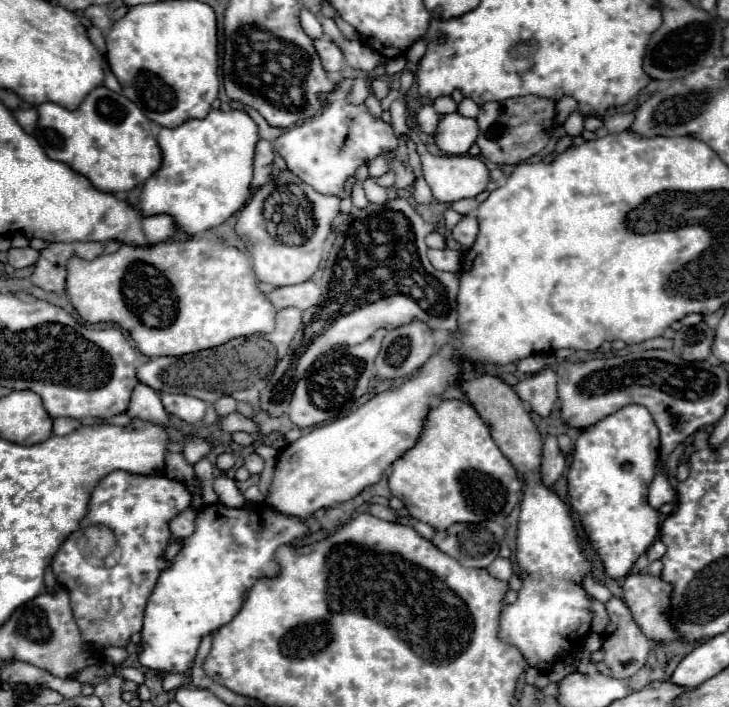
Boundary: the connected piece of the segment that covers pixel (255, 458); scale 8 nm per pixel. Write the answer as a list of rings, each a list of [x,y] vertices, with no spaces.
[[[251,453],[251,455],[245,457],[243,467],[245,467],[249,473],[261,473],[261,471],[263,471],[263,459],[261,459],[257,453]]]

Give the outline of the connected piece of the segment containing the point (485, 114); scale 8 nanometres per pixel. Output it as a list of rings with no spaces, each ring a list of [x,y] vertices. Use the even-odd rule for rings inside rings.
[[[517,97],[509,101],[493,101],[479,107],[477,123],[479,123],[479,137],[477,145],[481,149],[481,155],[497,165],[519,165],[527,161],[529,157],[537,155],[545,149],[545,145],[551,139],[553,133],[553,113],[555,103],[549,99],[539,97]]]

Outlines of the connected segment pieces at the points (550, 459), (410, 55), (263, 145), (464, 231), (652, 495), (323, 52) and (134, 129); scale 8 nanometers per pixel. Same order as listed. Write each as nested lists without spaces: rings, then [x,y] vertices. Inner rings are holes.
[[[545,437],[545,445],[543,445],[543,457],[541,457],[541,465],[539,465],[539,477],[541,483],[551,487],[563,473],[567,467],[567,459],[563,457],[563,453],[557,447],[557,439],[555,437]]]
[[[422,38],[418,39],[407,51],[405,57],[407,61],[419,63],[425,55],[427,45]]]
[[[259,141],[255,149],[255,175],[251,187],[259,187],[271,181],[271,171],[273,171],[273,157],[275,157],[275,147],[269,141]]]
[[[463,217],[455,227],[453,227],[453,239],[461,243],[463,249],[469,249],[475,243],[477,237],[477,219],[475,217]]]
[[[659,459],[659,463],[657,463],[657,475],[655,475],[653,483],[649,485],[649,505],[659,509],[663,503],[669,503],[673,499],[675,499],[675,491],[671,487],[667,475],[663,473],[663,463]]]
[[[321,37],[321,39],[315,41],[315,49],[317,49],[317,53],[323,61],[325,71],[337,73],[337,71],[343,69],[343,51],[335,41],[331,41],[327,37]]]
[[[105,85],[95,87],[75,111],[57,107],[57,103],[39,105],[37,111],[39,123],[35,137],[43,151],[51,159],[67,163],[73,171],[85,175],[101,191],[129,191],[143,185],[161,167],[161,149],[153,133],[153,123],[133,101]]]

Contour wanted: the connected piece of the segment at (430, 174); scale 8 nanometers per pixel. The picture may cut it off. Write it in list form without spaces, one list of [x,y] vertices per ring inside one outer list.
[[[417,143],[423,163],[423,175],[437,201],[453,203],[465,197],[477,197],[489,183],[489,169],[477,157],[433,157]]]

